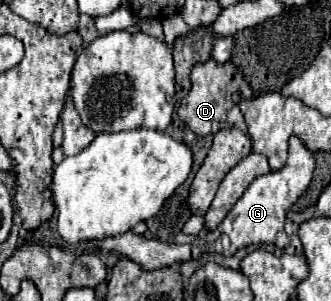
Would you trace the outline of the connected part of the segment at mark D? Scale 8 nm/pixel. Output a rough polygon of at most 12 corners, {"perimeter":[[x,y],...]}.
{"perimeter":[[230,62],[196,64],[178,118],[196,136],[246,132],[232,94],[252,90]]}

